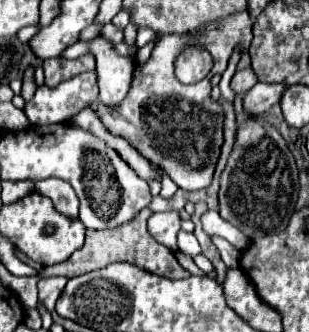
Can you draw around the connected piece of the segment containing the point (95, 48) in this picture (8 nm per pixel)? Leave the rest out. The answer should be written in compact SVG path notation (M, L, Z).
M103 35L91 41L77 41L69 49L65 49L63 57L77 59L85 53L91 53L97 59L97 85L101 91L101 101L105 105L117 105L129 91L135 61L131 57L121 57L115 51L115 45Z

